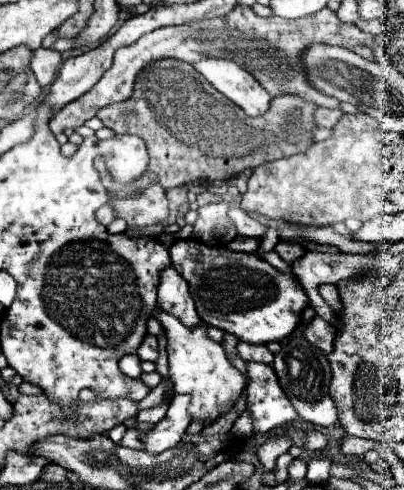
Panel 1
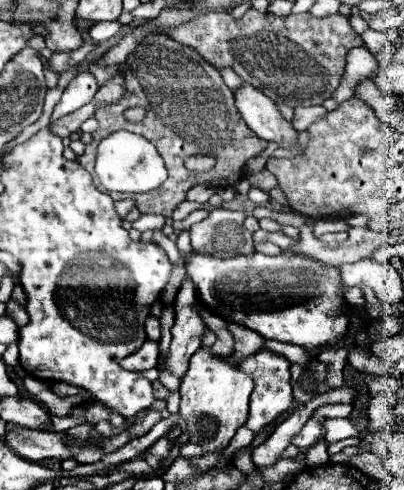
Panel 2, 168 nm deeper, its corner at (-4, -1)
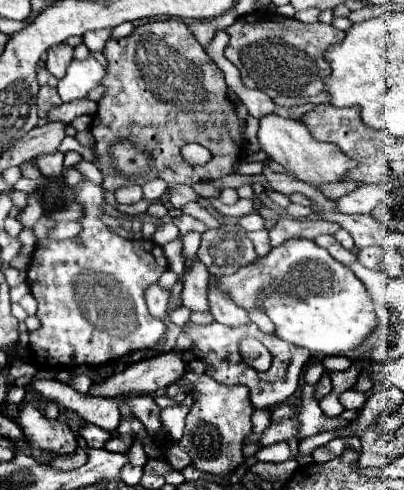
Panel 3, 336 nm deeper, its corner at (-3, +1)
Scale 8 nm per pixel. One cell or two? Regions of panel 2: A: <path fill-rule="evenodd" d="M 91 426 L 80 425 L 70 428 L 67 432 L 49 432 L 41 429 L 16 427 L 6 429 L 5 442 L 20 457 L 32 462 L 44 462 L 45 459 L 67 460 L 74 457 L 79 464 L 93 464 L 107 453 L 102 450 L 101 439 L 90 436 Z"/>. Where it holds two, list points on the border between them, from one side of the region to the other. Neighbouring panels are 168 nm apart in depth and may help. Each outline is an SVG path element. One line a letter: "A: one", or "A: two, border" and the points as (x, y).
A: one

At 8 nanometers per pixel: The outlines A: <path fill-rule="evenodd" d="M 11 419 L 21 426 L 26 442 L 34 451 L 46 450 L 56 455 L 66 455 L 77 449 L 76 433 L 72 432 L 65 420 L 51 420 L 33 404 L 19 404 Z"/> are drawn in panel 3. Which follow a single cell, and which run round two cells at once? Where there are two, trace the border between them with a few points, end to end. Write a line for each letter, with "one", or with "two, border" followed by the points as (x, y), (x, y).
A: one

